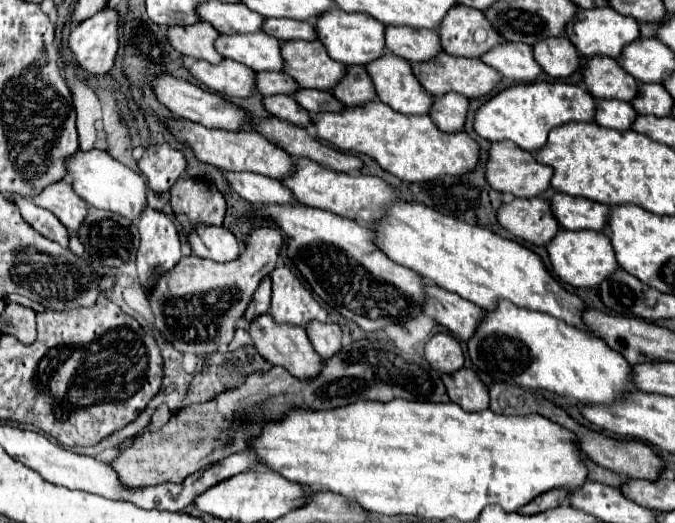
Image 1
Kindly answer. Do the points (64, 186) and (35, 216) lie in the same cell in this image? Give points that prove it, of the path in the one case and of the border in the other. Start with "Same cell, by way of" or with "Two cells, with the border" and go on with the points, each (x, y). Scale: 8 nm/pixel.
Two cells, with the border (33, 200), (35, 205), (51, 211), (71, 233)

